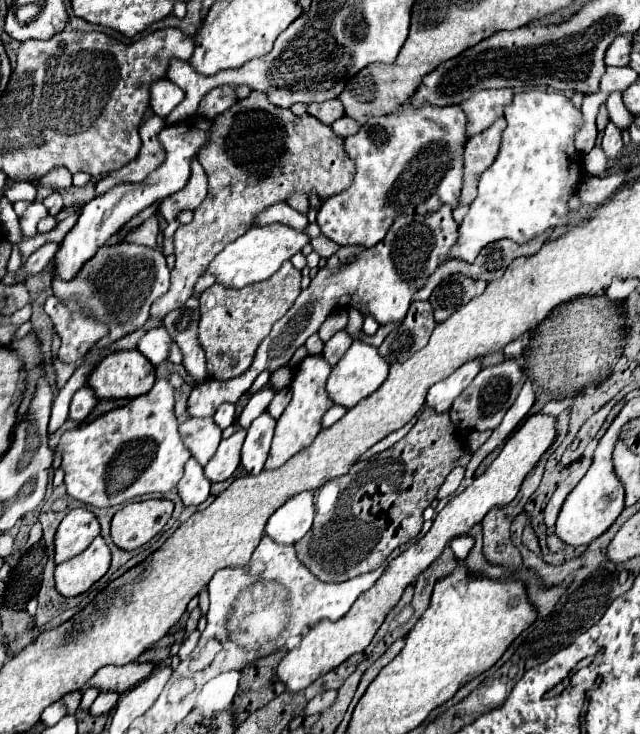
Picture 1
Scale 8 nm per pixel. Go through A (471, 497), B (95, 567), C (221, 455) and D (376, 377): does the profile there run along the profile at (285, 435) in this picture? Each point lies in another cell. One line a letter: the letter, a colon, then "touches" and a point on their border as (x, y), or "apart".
A: apart
B: apart
C: apart
D: touches (326, 388)

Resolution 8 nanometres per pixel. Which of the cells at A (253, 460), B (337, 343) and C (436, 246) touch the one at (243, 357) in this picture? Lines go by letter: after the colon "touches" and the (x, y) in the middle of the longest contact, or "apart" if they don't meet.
A: apart
B: apart
C: touches (258, 346)

